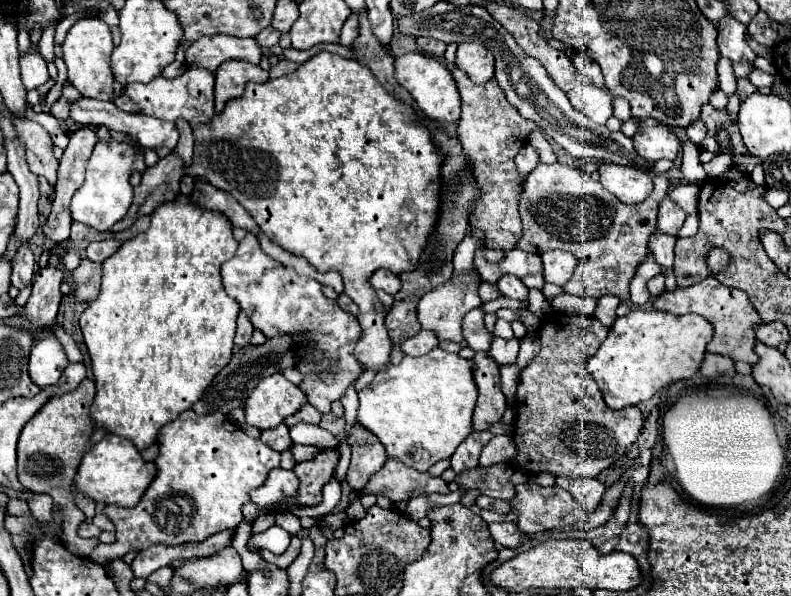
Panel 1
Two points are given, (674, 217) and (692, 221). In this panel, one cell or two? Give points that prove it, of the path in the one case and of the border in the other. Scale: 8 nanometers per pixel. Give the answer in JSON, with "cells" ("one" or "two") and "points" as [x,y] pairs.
{"cells":"two","points":[[676,238],[680,229],[682,229],[682,226],[687,216]]}

